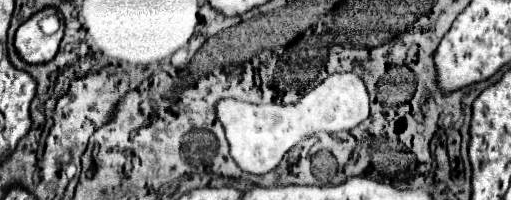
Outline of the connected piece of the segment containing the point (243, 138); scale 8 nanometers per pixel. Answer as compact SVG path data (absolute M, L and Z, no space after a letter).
M333 74L309 94L305 94L297 104L247 104L239 100L221 100L217 104L217 118L221 120L225 134L229 138L233 160L251 174L271 172L279 160L297 146L301 140L317 136L319 132L335 134L359 126L369 116L369 96L357 74Z

